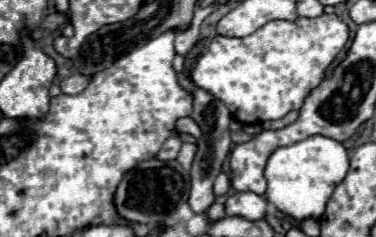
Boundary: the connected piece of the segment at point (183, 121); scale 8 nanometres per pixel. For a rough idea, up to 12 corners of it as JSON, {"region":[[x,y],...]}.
{"region":[[179,118],[175,128],[199,140],[199,126],[191,118]]}

